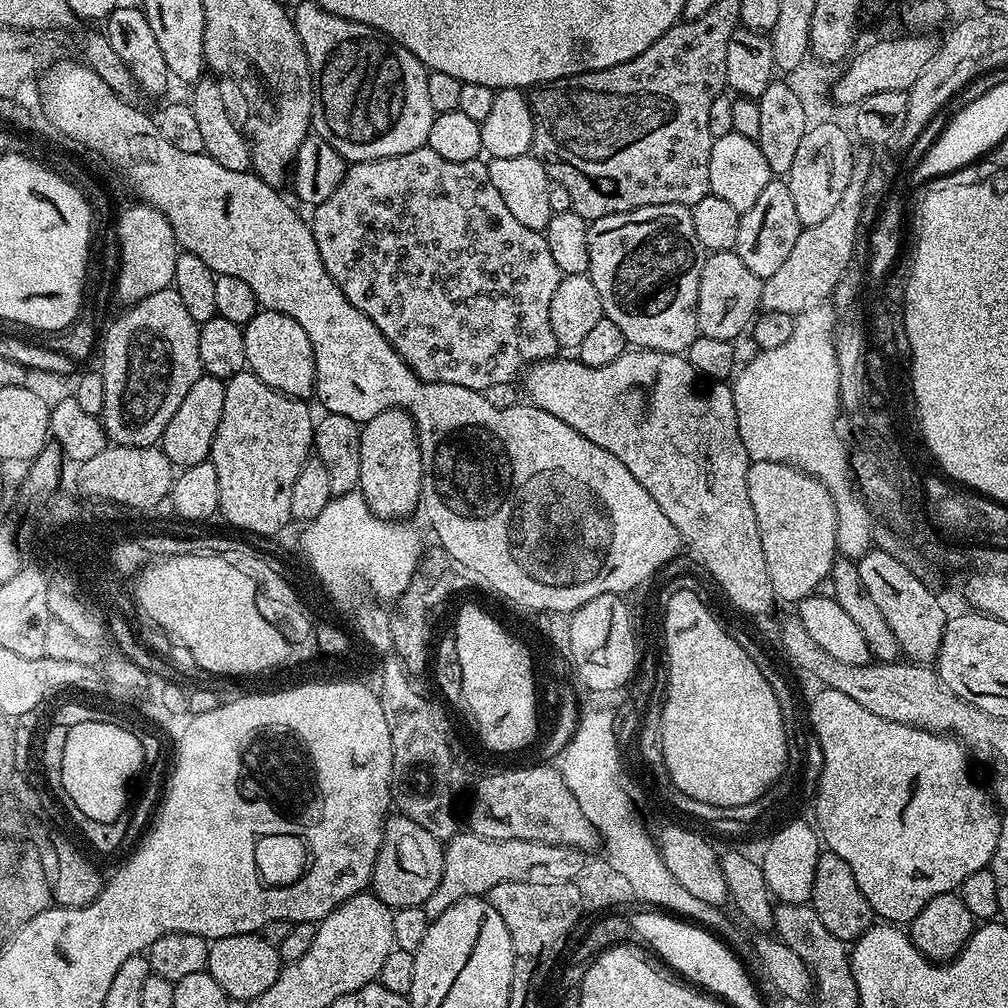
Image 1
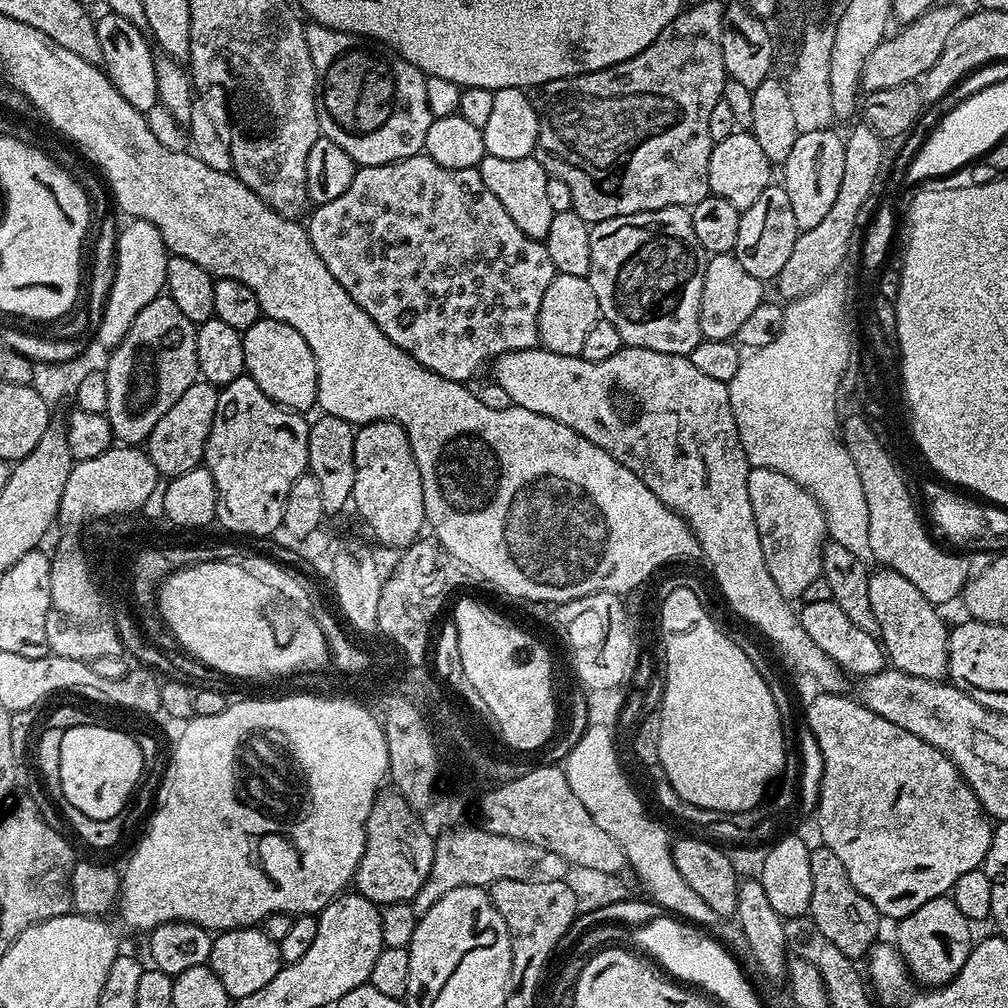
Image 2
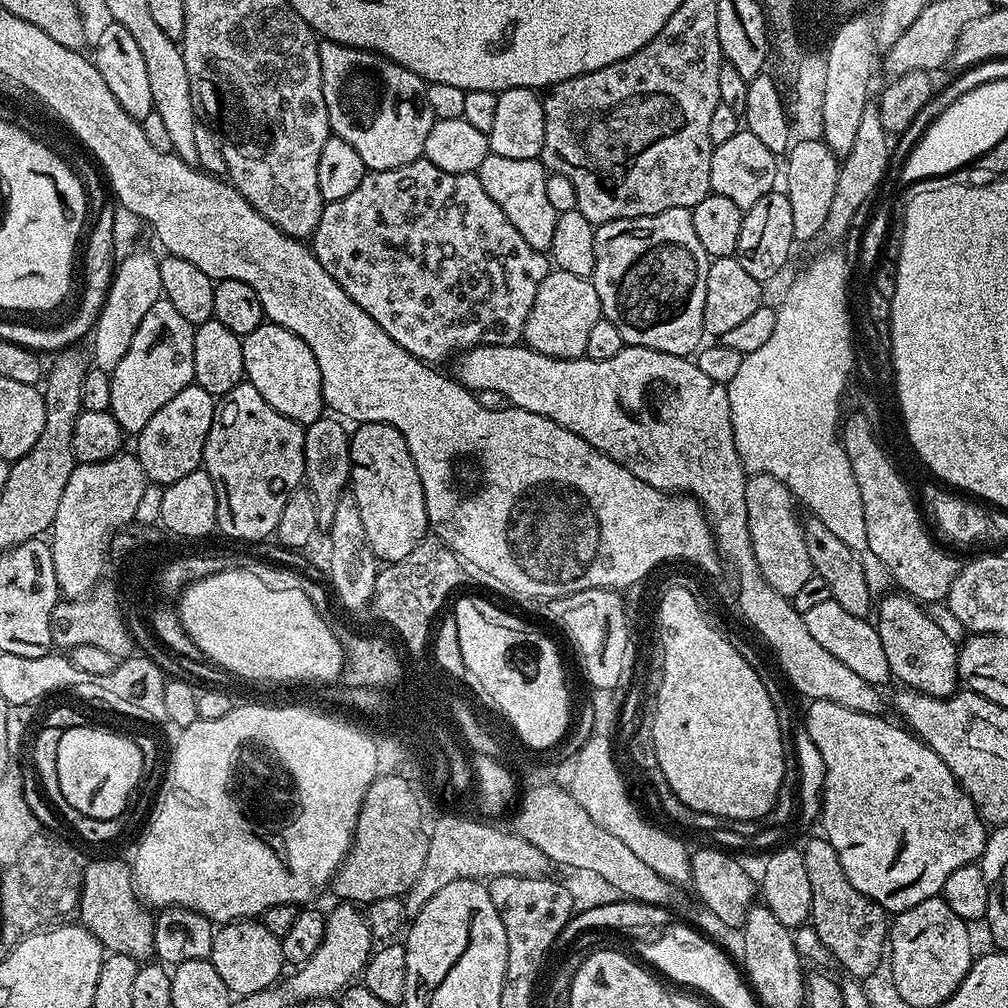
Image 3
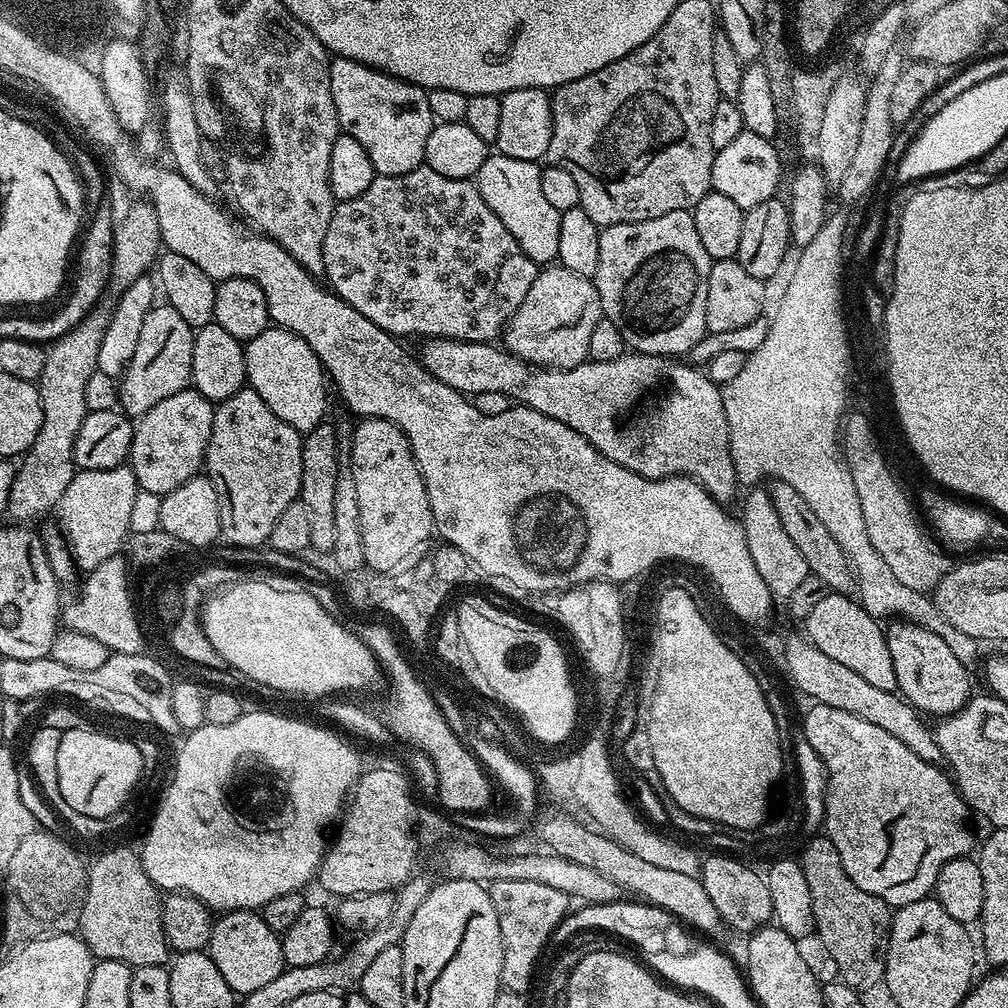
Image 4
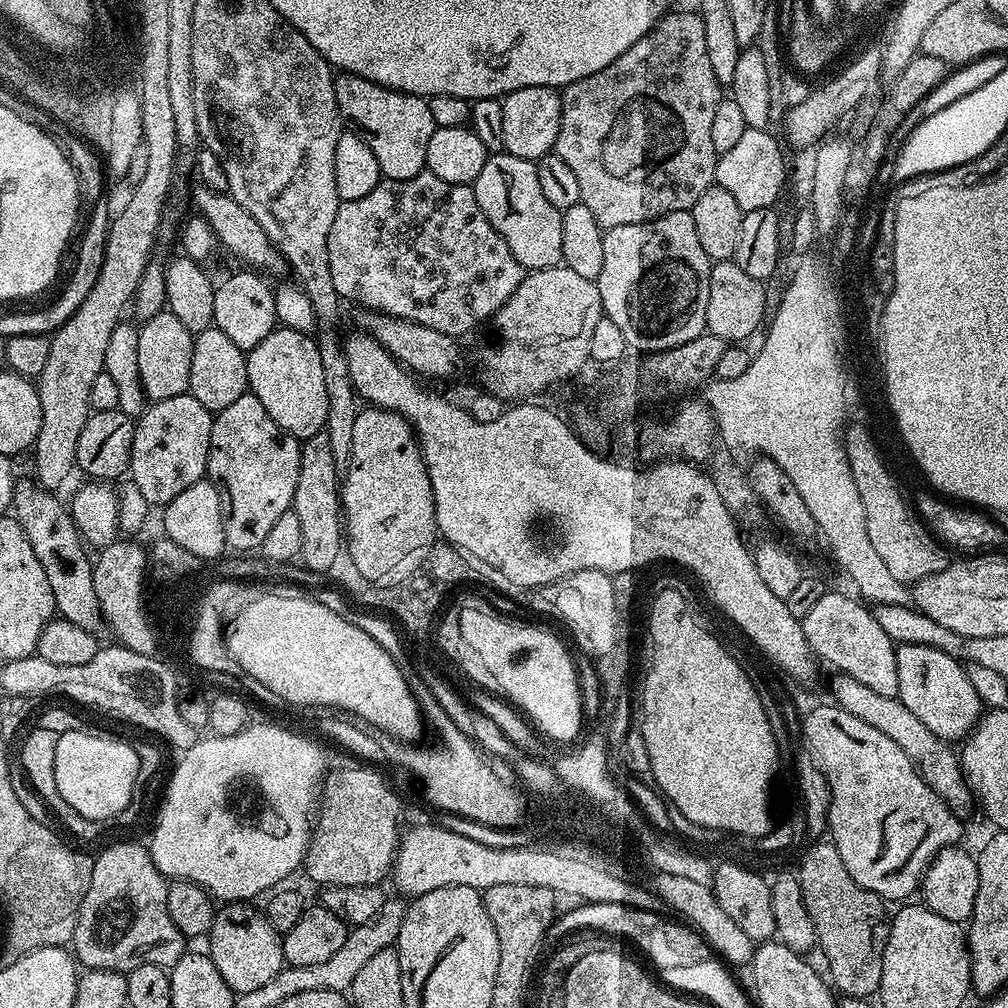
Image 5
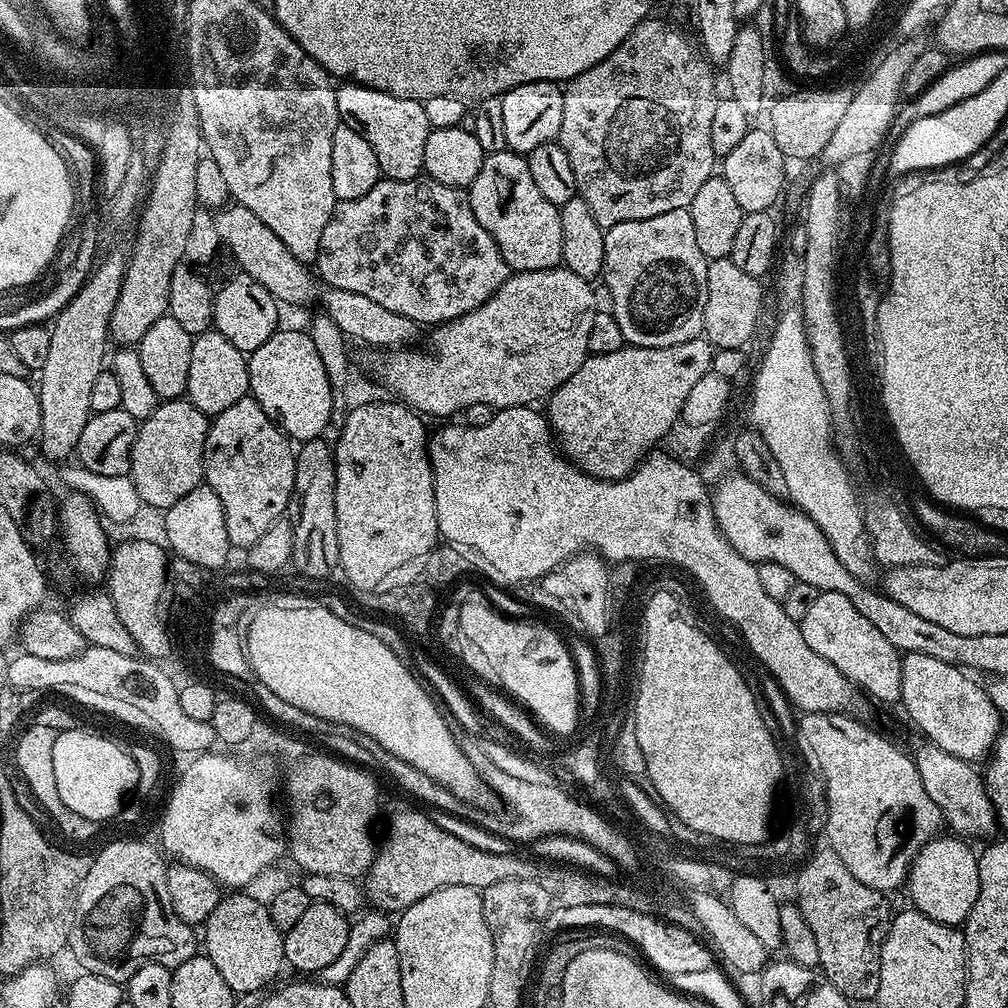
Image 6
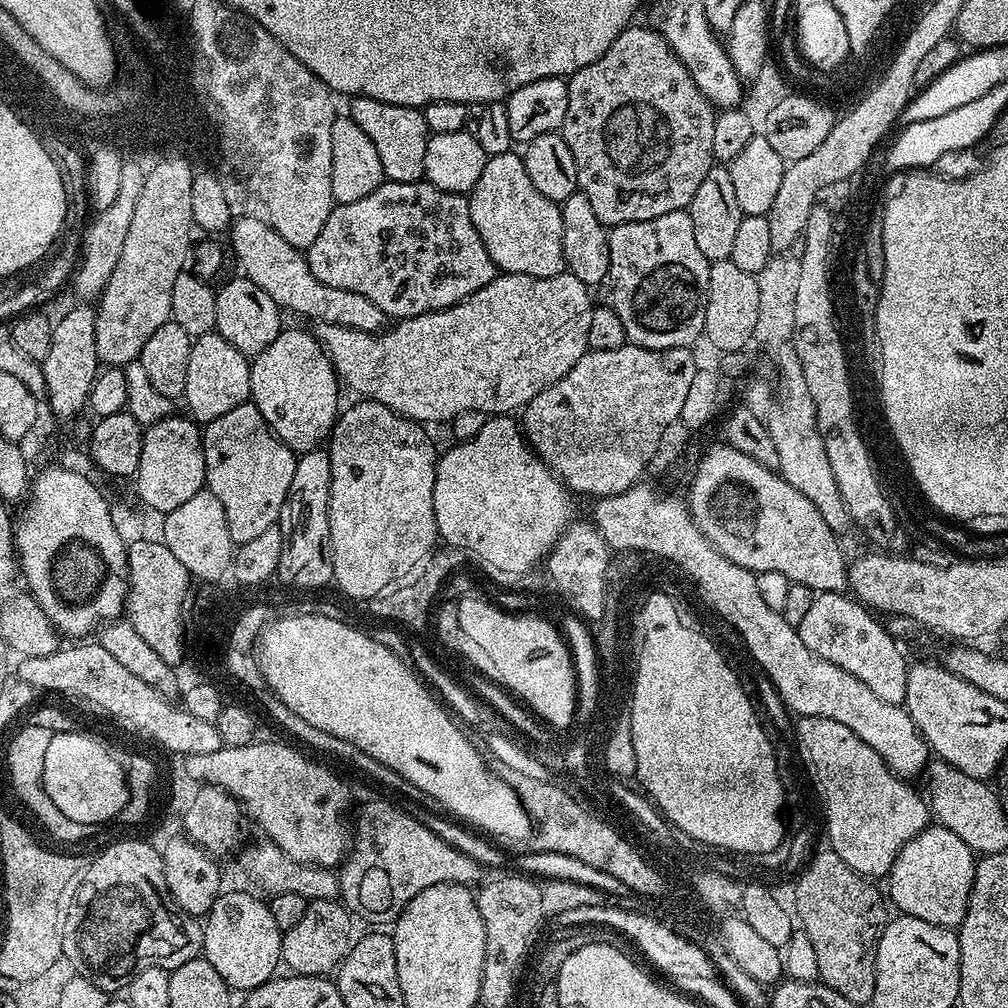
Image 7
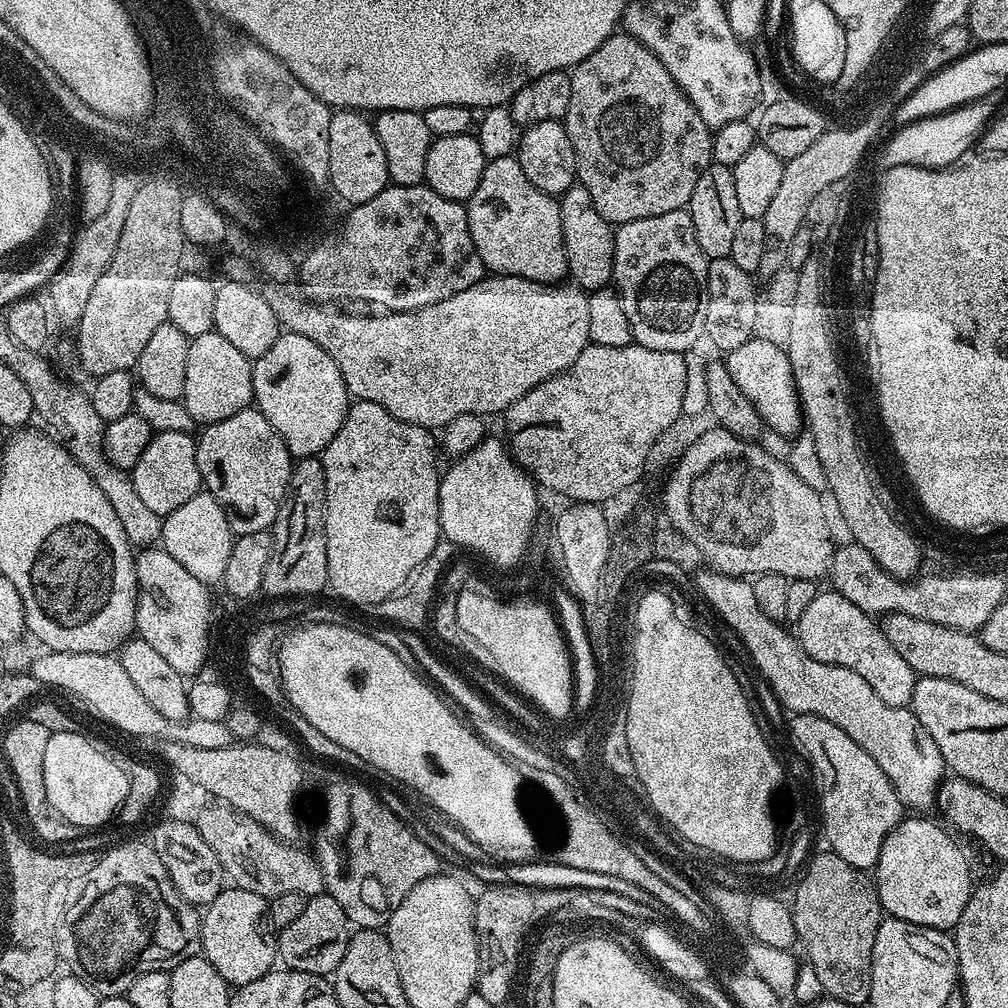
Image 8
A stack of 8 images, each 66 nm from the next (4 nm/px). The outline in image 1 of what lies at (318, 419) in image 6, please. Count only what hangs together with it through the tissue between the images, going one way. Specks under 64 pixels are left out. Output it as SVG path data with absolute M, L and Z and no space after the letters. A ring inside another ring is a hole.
M257 311L249 324L243 325L246 342L246 368L266 386L278 390L287 396L308 398L316 387L316 367L314 366L314 350L310 346L310 338L306 338L306 330L281 312Z

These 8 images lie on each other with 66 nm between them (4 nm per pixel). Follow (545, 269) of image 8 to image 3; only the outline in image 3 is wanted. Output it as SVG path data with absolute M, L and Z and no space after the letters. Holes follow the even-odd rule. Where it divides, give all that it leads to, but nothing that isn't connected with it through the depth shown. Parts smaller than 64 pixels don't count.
M489 155L482 162L479 173L482 186L498 206L502 206L502 214L510 218L514 230L534 246L534 250L547 253L554 242L554 222L558 213L546 195L546 178L549 173L539 159L523 160L522 158L502 158Z

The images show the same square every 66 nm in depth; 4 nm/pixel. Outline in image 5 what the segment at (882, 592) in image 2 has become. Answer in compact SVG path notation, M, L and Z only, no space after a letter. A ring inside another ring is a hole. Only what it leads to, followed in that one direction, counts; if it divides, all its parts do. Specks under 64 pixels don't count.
M897 644L896 661L898 662L898 699L910 710L910 714L922 718L934 734L943 740L956 742L956 739L967 737L975 728L977 720L982 715L982 701L974 694L974 686L970 686L967 667L957 657L946 654L934 646L922 644Z

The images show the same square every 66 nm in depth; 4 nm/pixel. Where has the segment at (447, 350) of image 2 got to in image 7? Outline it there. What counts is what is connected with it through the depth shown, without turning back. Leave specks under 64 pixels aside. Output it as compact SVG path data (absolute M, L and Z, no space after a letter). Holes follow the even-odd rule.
M388 180L380 184L374 194L358 198L358 202L336 204L322 234L306 250L308 265L326 286L338 286L338 290L354 290L374 302L384 312L385 317L405 320L418 314L437 312L468 300L470 294L482 290L482 286L495 278L498 269L486 254L474 222L470 222L468 196L459 192L443 192L427 180L414 182L394 182Z

